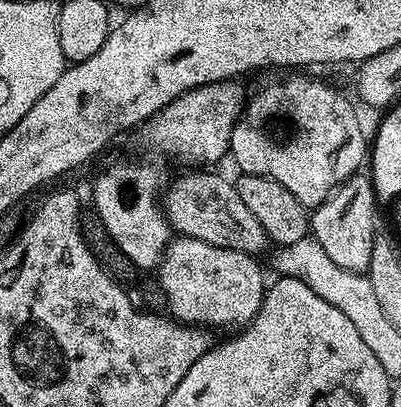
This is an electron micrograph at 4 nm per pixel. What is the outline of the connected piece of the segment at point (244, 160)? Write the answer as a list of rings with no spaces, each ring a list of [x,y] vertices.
[[[290,74],[287,80],[274,80],[271,84],[266,84],[258,93],[251,95],[247,99],[244,105],[244,111],[241,116],[238,117],[236,126],[232,130],[232,136],[230,138],[230,151],[229,155],[234,156],[236,163],[242,167],[241,171],[247,176],[267,176],[272,178],[276,182],[280,182],[280,186],[284,186],[284,190],[292,190],[292,194],[296,194],[296,198],[300,198],[300,202],[308,210],[313,210],[318,205],[323,204],[327,198],[330,197],[330,193],[334,191],[338,185],[342,184],[347,178],[355,175],[359,171],[358,168],[362,164],[362,155],[367,155],[368,152],[368,140],[362,137],[362,124],[358,121],[358,116],[354,113],[354,108],[350,105],[350,100],[346,96],[341,96],[336,89],[330,85],[325,84],[322,80],[313,80],[310,76],[298,76],[302,74]]]

